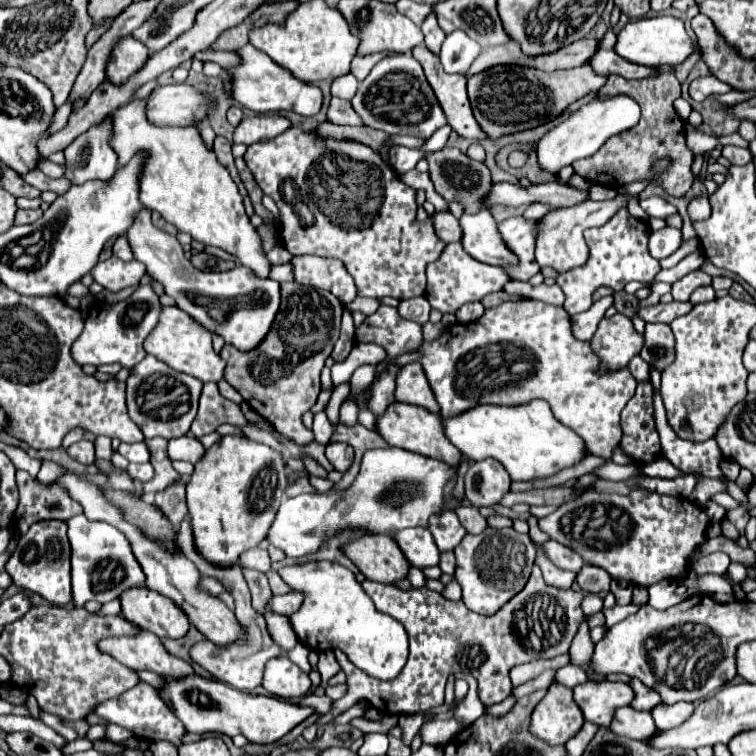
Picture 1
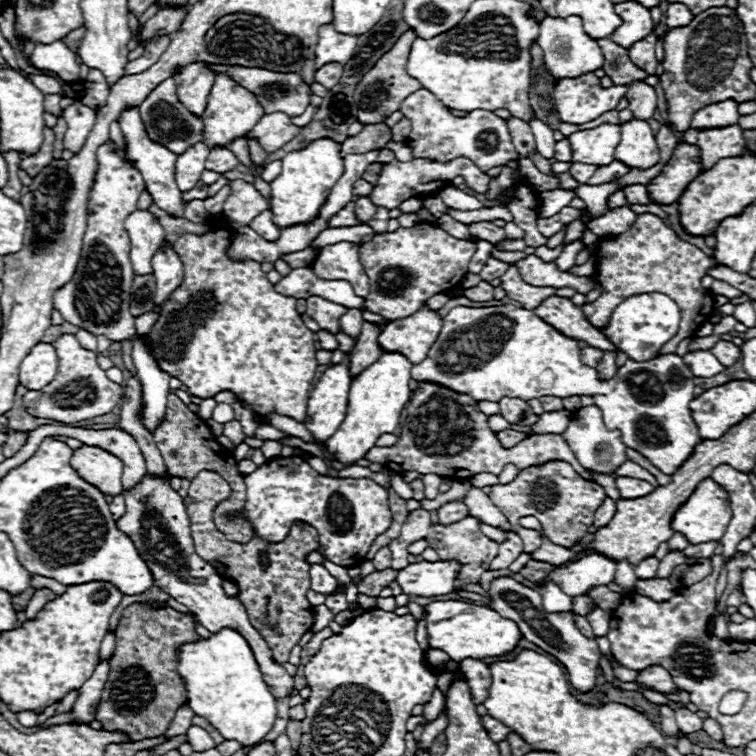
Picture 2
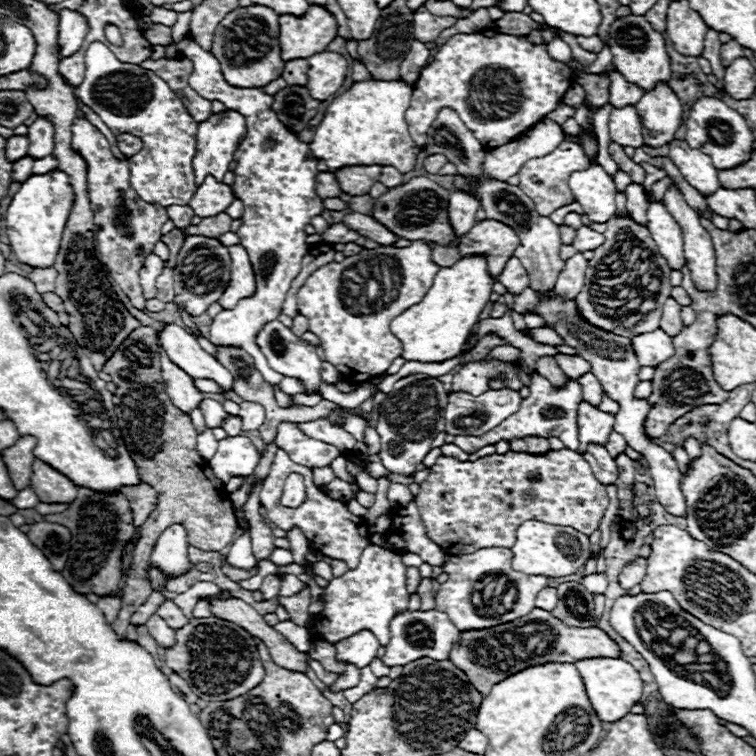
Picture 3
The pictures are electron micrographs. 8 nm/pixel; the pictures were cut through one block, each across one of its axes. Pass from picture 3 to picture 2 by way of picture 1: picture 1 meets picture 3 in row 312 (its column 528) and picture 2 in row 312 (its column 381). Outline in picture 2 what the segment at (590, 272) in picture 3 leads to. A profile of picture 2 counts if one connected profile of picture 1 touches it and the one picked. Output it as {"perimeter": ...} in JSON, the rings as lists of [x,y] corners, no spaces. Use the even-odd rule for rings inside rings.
{"perimeter":[[[644,212],[644,214],[638,214],[636,216],[636,222],[632,224],[630,230],[626,230],[624,234],[616,236],[616,238],[610,238],[606,242],[602,242],[602,246],[598,248],[596,252],[596,258],[598,258],[598,266],[596,266],[596,282],[590,282],[594,286],[600,286],[602,288],[602,294],[598,300],[590,302],[590,304],[584,304],[582,306],[582,312],[586,314],[588,322],[592,326],[606,326],[612,310],[626,298],[634,296],[634,294],[648,294],[648,292],[662,292],[666,296],[670,296],[678,308],[680,308],[680,316],[682,316],[682,322],[680,322],[680,328],[678,328],[678,334],[666,342],[662,346],[662,352],[674,352],[678,342],[686,336],[694,336],[696,330],[702,326],[702,322],[708,320],[708,316],[714,312],[714,298],[712,298],[712,292],[702,288],[700,286],[700,280],[706,276],[706,270],[716,266],[714,258],[712,256],[706,256],[702,250],[698,250],[696,246],[688,244],[688,242],[682,242],[676,232],[658,216],[650,214],[650,212]]]}

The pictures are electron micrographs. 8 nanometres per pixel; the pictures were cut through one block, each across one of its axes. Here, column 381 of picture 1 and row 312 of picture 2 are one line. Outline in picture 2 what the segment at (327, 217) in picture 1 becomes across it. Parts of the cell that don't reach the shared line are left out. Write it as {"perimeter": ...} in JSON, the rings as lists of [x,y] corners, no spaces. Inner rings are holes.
{"perimeter":[[[210,218],[208,224],[210,230],[206,234],[184,234],[174,244],[184,264],[184,278],[182,286],[178,286],[178,290],[174,290],[174,294],[158,306],[158,320],[146,334],[148,348],[160,370],[178,378],[192,396],[212,398],[218,392],[230,390],[240,402],[250,404],[260,416],[278,412],[302,422],[306,416],[308,392],[312,390],[318,368],[314,332],[304,326],[296,312],[296,298],[278,294],[260,270],[258,262],[234,262],[228,256],[234,238],[230,224],[224,218]]]}

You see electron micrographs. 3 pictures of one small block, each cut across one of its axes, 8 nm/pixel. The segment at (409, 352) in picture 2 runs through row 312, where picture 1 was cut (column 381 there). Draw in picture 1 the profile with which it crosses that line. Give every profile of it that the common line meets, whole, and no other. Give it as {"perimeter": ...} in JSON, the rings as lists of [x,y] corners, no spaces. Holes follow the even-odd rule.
{"perimeter":[[[394,402],[392,406],[388,406],[388,410],[384,414],[376,416],[376,430],[388,442],[388,446],[418,452],[418,454],[424,454],[424,456],[430,456],[430,458],[440,458],[440,460],[444,460],[452,466],[456,462],[460,462],[460,458],[462,458],[460,450],[444,436],[438,414],[432,414],[432,412],[424,410],[422,406]]]}

